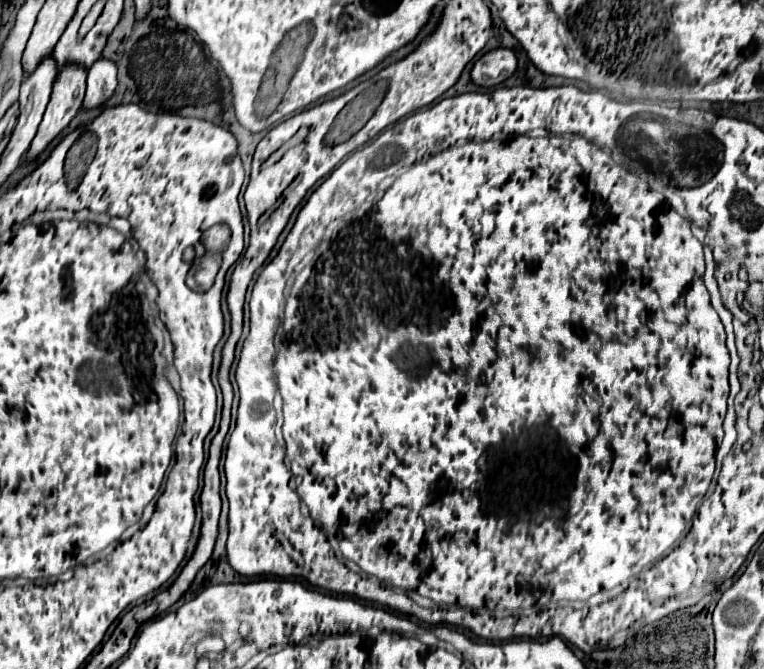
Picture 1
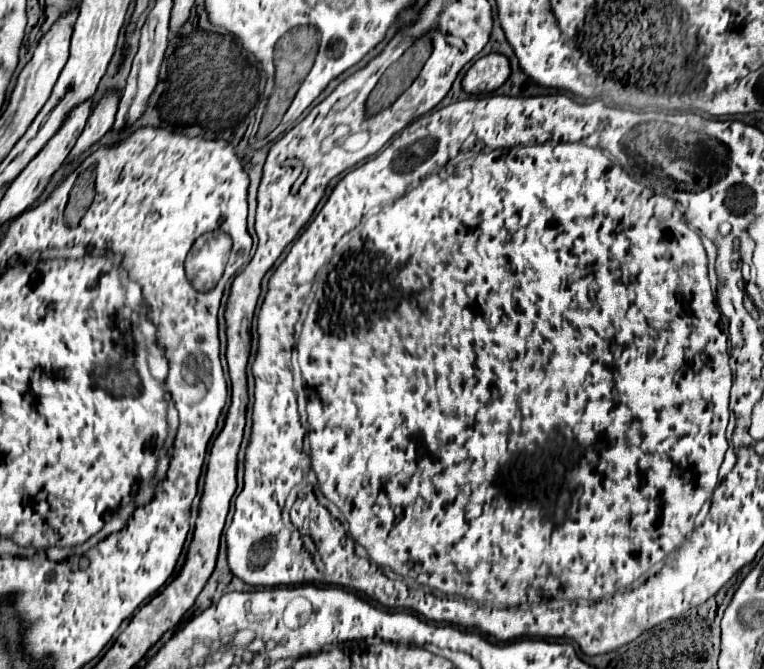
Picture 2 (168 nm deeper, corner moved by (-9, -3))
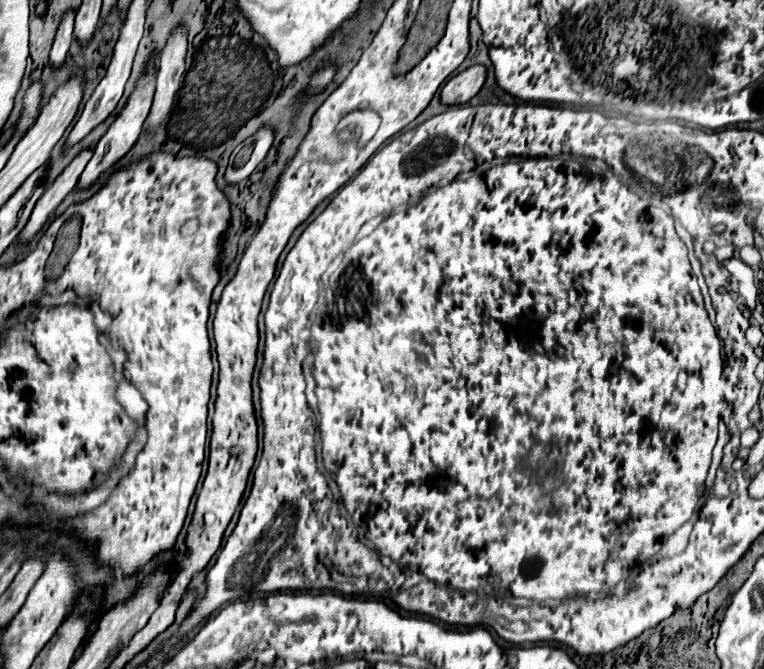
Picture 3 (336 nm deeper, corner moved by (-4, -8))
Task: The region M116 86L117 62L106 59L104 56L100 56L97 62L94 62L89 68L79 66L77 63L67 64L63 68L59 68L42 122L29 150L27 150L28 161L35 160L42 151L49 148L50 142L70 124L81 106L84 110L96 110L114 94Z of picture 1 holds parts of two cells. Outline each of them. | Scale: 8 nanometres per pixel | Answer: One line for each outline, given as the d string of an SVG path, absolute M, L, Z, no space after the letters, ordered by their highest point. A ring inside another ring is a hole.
M100 56L87 68L87 88L83 99L84 110L96 110L109 99L117 86L117 62Z
M73 63L58 69L42 122L27 150L28 161L49 148L50 142L70 124L83 106L86 88L87 67Z

